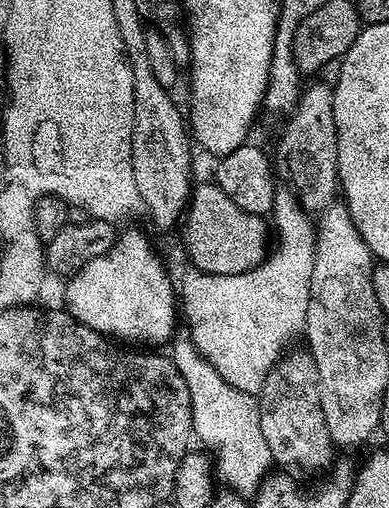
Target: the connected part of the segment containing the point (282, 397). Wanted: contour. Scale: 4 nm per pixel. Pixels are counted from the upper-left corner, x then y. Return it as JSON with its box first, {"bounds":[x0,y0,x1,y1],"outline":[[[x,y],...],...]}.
{"bounds":[258,347,334,473],"outline":[[[300,347],[291,353],[291,351],[285,352],[281,356],[280,360],[273,365],[270,375],[266,375],[266,383],[263,389],[260,390],[258,394],[260,407],[261,407],[261,423],[262,423],[262,434],[263,438],[266,439],[266,444],[272,452],[273,462],[281,470],[284,471],[296,471],[292,469],[301,469],[304,473],[316,473],[319,469],[327,470],[329,466],[333,464],[334,456],[332,457],[332,452],[334,452],[334,446],[330,435],[328,434],[328,428],[326,427],[326,415],[322,411],[322,399],[320,398],[320,384],[318,383],[318,367],[314,367],[314,359],[312,354],[308,352],[307,348]]]}

